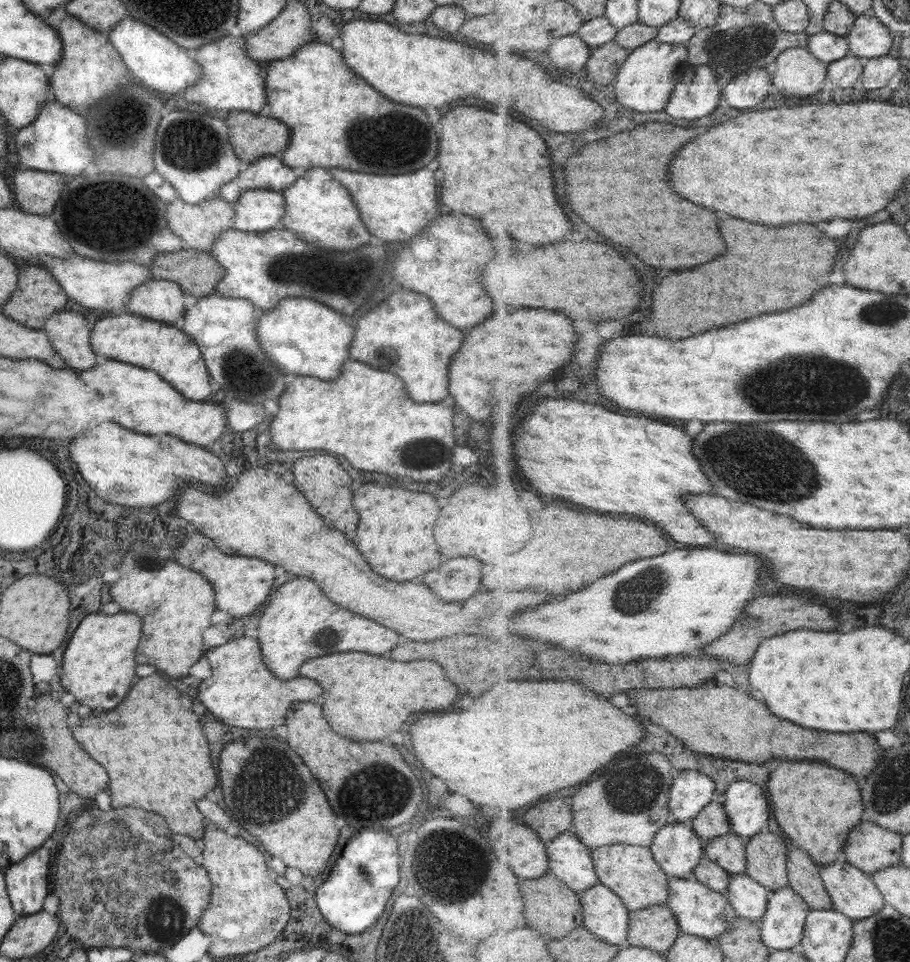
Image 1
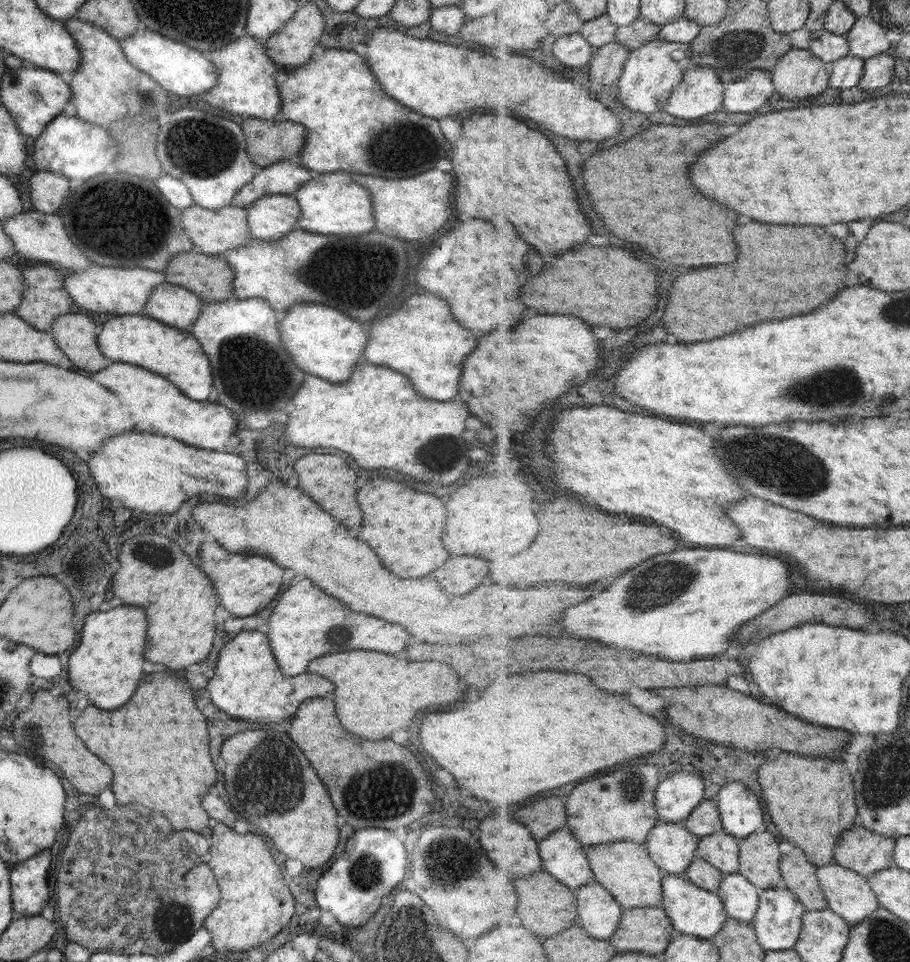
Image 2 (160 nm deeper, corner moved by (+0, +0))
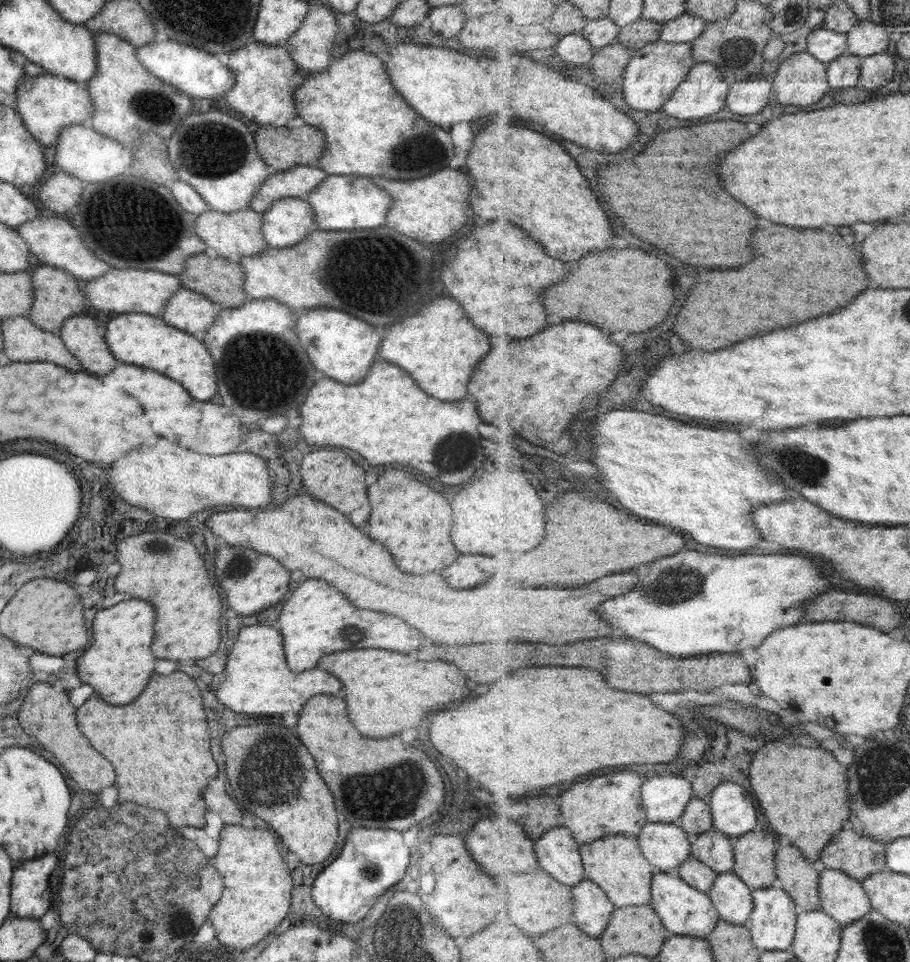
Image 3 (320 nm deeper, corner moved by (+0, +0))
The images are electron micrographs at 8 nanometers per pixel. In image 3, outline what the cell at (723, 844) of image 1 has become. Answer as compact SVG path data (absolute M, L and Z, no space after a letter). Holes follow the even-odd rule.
M717 829L699 833L692 843L692 858L699 859L718 873L729 873L736 865L734 839Z

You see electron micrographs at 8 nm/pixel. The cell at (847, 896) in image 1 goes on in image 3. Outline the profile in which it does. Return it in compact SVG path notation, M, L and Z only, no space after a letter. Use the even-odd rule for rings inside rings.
M820 868L820 897L821 910L845 926L873 909L862 881L839 869Z

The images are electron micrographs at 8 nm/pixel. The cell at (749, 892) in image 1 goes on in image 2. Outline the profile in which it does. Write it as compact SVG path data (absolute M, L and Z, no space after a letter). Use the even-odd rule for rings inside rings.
M728 873L718 894L725 903L729 918L753 923L760 905L760 887L741 873Z

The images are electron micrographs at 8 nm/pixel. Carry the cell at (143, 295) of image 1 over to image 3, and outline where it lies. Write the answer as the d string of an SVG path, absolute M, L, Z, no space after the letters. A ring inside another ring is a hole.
M181 286L163 308L159 318L163 319L165 324L188 335L205 333L215 322L220 310L207 297Z

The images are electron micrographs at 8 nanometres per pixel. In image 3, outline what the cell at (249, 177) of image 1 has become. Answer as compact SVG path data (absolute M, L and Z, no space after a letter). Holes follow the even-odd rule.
M297 165L287 171L272 172L253 194L249 208L263 213L281 197L305 200L307 194L325 179L326 175L318 166L308 165Z

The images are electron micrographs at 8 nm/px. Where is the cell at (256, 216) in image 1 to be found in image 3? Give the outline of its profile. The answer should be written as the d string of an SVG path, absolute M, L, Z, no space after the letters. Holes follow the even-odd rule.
M281 197L262 213L261 233L273 248L299 244L315 226L313 209L304 199Z

